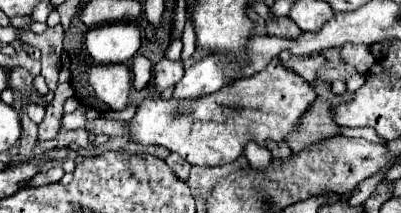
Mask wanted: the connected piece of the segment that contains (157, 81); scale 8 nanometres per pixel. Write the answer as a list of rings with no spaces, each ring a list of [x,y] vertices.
[[[162,59],[154,67],[154,87],[160,93],[166,91],[166,89],[170,89],[170,87],[174,87],[182,77],[184,77],[184,65],[180,61]]]

